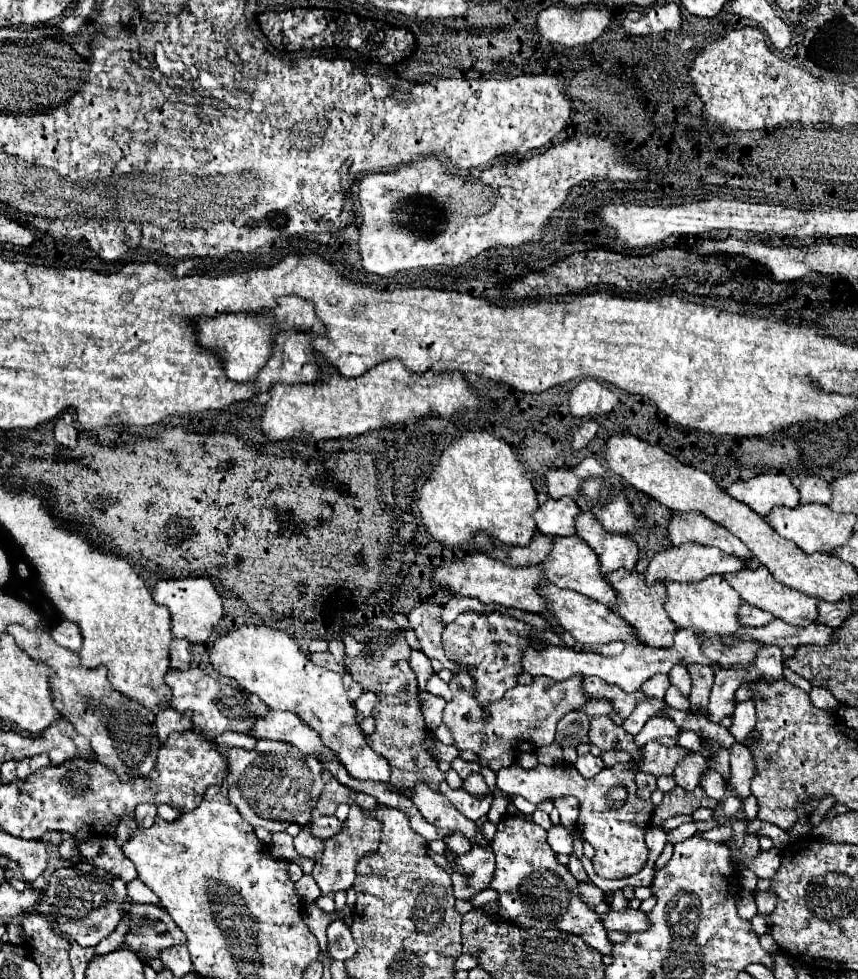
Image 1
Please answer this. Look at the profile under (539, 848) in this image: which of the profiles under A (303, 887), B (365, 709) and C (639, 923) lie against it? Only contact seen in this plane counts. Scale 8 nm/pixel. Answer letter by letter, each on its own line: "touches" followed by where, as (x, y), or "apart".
A: apart
B: apart
C: touches (602, 923)

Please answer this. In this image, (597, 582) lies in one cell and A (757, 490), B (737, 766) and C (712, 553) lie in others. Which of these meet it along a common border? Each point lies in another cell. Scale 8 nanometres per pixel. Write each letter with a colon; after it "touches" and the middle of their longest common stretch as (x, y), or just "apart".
A: apart
B: apart
C: apart

